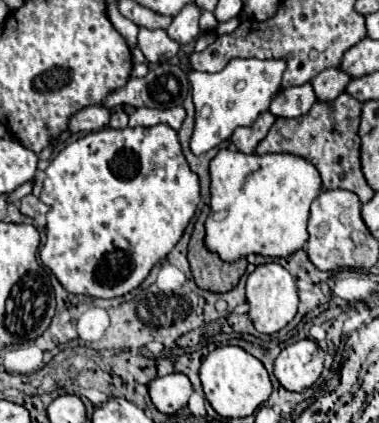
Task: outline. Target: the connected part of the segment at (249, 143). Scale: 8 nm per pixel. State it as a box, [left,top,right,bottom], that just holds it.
[231,113,275,153]

